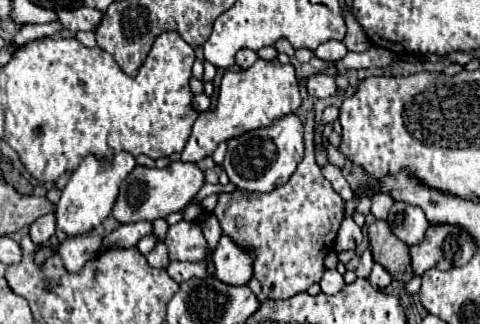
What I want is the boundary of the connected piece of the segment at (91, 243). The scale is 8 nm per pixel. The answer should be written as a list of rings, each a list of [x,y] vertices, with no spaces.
[[[83,233],[83,235],[67,237],[59,247],[59,255],[65,267],[71,273],[75,273],[81,269],[81,265],[85,265],[85,261],[93,259],[101,251],[101,245],[103,239],[97,233]]]

